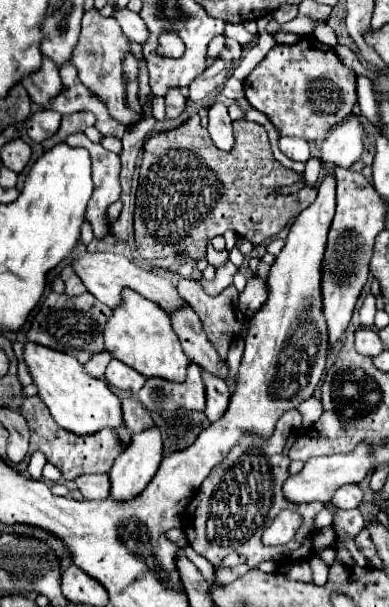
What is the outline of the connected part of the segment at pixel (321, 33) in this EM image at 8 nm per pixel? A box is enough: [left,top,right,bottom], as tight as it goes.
[313,25,337,47]

